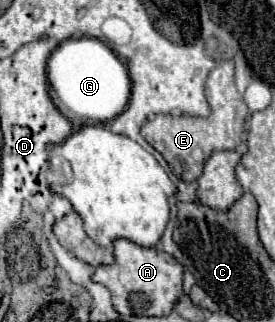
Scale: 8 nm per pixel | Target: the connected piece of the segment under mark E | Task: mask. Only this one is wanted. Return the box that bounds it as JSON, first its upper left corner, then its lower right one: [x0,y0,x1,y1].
[142,60,248,182]

